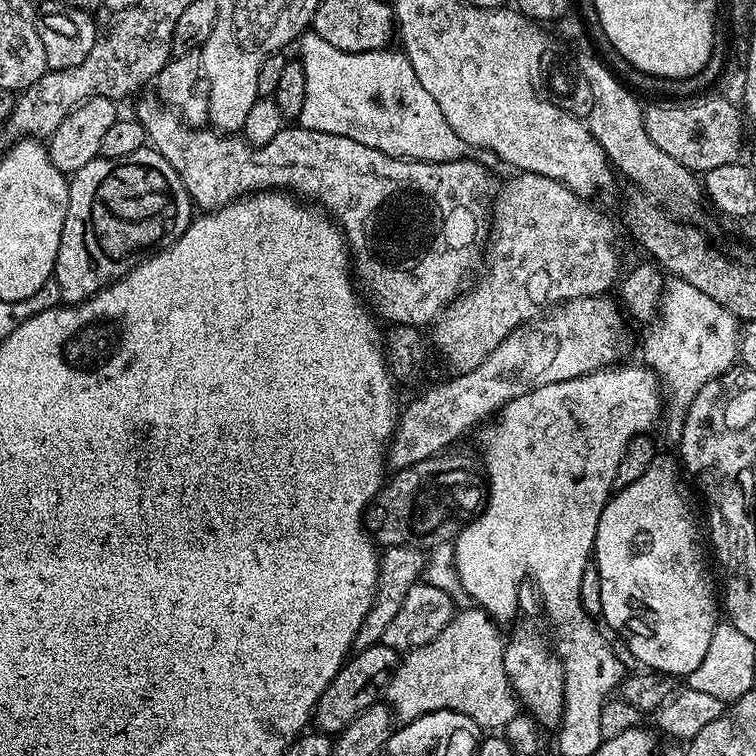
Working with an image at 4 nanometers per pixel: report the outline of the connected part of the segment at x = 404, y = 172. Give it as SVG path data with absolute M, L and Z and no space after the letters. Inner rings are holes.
M152 94L143 96L136 104L134 119L143 126L147 143L174 166L197 209L215 210L241 196L273 190L295 194L308 202L319 202L343 232L350 253L351 271L366 296L368 291L367 299L377 317L385 316L392 324L409 324L419 329L431 325L465 287L468 271L475 266L476 259L481 259L490 205L498 184L492 181L495 180L493 173L476 159L454 162L397 160L390 154L382 154L382 150L370 150L362 146L362 142L354 142L354 138L322 134L322 130L306 130L299 126L285 126L266 142L266 146L255 148L236 134L225 134L208 126L191 128L163 100ZM420 236L428 236L428 240L420 244Z

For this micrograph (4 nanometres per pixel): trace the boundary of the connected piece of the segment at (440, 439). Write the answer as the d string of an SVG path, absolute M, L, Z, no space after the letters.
M608 294L582 297L552 308L547 314L513 330L476 370L453 375L426 389L424 396L414 397L405 408L403 405L396 431L388 441L387 467L392 470L409 468L411 464L441 455L479 420L487 421L509 400L529 388L588 378L599 373L596 371L600 367L627 361L624 359L632 352L632 332L621 305L610 297Z

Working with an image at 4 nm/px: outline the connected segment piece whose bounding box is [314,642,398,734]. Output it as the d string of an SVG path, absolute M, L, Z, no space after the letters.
M382 642L349 655L338 670L338 674L334 674L330 686L326 686L322 698L318 698L314 713L315 731L338 734L342 730L346 730L346 726L350 726L350 722L354 722L354 718L358 718L358 714L362 714L362 710L366 710L381 699L397 663L398 653L396 649L386 646Z

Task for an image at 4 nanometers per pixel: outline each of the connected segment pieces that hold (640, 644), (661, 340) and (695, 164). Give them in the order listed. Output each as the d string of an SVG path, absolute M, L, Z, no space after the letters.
M657 454L638 482L630 482L630 486L619 489L609 499L598 518L594 563L601 578L602 620L630 646L634 658L645 669L673 678L687 678L701 665L714 636L718 623L718 584L708 573L704 548L700 545L702 528L696 525L696 516L680 485L681 465L672 456Z
M671 277L665 283L658 312L659 322L644 342L643 363L655 372L664 387L664 436L672 444L678 444L685 415L698 391L706 382L735 365L733 362L739 357L740 324L714 298L709 298L702 290L680 277Z
M712 95L652 102L652 105L644 108L644 125L654 144L694 174L703 174L715 170L717 166L734 164L741 159L745 117L741 109L737 105L736 109L726 97Z

